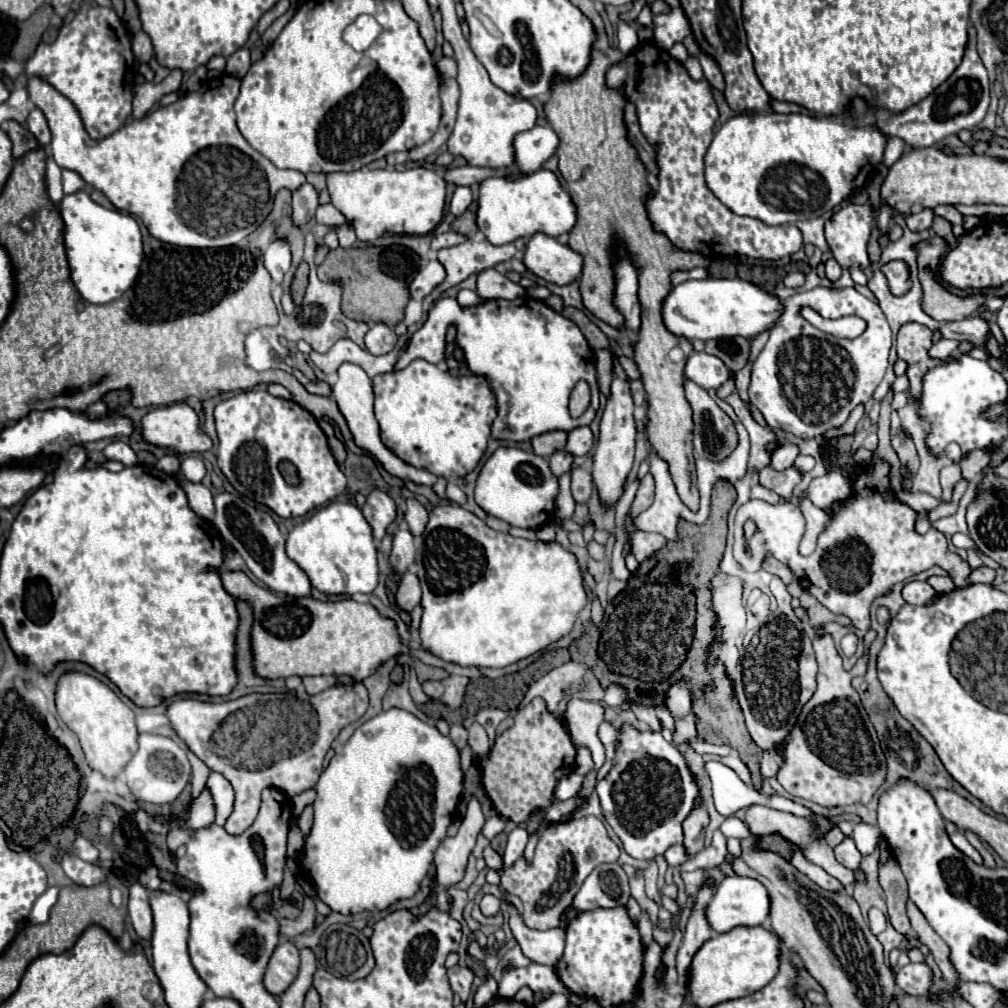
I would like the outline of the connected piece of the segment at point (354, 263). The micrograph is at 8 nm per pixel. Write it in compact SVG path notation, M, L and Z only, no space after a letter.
M365 247L365 249L333 249L325 257L325 261L317 267L317 275L323 281L341 279L343 281L343 313L349 315L349 319L363 321L363 323L385 323L389 327L395 327L403 319L403 309L409 301L409 281L413 281L419 267L419 257L405 247Z

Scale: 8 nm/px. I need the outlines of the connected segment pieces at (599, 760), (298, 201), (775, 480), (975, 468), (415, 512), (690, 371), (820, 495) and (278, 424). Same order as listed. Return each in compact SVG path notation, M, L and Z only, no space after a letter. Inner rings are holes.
M571 699L567 707L567 725L569 725L569 735L577 747L587 745L591 749L595 769L585 777L583 789L579 791L581 795L589 795L595 785L595 771L603 765L605 761L605 751L603 745L597 737L597 729L603 723L605 715L605 705L601 703L591 703L591 701L581 701L581 699Z
M305 183L301 189L293 191L293 225L299 229L305 229L305 225L315 217L315 211L319 207L317 201L317 191L313 185Z
M765 467L759 471L759 483L771 491L775 491L781 499L791 499L793 489L801 481L801 473L793 467L785 471L775 471L773 467Z
M989 447L987 449L975 449L975 451L969 451L967 455L963 455L963 459L959 463L961 465L961 479L965 479L965 481L977 479L979 471L989 465L993 449L995 447L991 447L991 449Z
M407 499L407 511L405 511L405 521L409 525L409 531L413 535L421 535L425 525L427 525L429 511L417 501L417 499Z
M693 351L685 363L685 377L701 385L703 389L717 389L729 379L729 371L719 357Z
M827 473L827 475L811 481L807 495L817 507L825 509L839 499L851 497L853 495L853 483L851 483L851 477L847 477L843 473Z
M265 389L241 391L223 399L215 407L215 427L219 437L217 465L233 489L249 501L261 503L279 517L301 517L345 491L347 477L337 467L327 437L313 415L291 399L279 399ZM291 461L301 477L301 485L289 485L279 473L279 463Z

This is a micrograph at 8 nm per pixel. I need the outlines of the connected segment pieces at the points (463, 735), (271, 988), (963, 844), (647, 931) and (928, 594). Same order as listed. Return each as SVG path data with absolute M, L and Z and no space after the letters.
M451 725L449 739L455 743L455 747L461 751L467 745L467 731L461 725Z
M291 941L279 943L265 971L263 979L265 989L273 995L283 995L287 987L295 981L297 971L299 971L299 949Z
M955 831L953 835L949 835L949 839L951 839L951 843L961 851L961 853L965 853L969 859L973 859L977 865L981 865L983 863L983 859L981 859L981 855L977 853L977 849L967 841L967 837L961 833L961 831Z
M641 913L641 917L638 923L638 929L639 933L641 933L641 945L643 945L643 949L647 949L647 947L649 947L649 943L653 941L653 937L651 937L653 924L651 923L646 913Z
M909 581L905 583L901 593L903 593L903 599L913 605L927 605L937 597L935 589L927 581Z

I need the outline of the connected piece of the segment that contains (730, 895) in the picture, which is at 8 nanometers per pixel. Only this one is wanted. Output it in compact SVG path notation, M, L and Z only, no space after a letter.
M725 877L709 907L707 907L707 921L709 921L709 927L717 933L727 933L739 925L743 927L757 927L761 925L765 919L769 917L769 895L767 895L767 889L757 881L757 879L749 879L749 877Z

